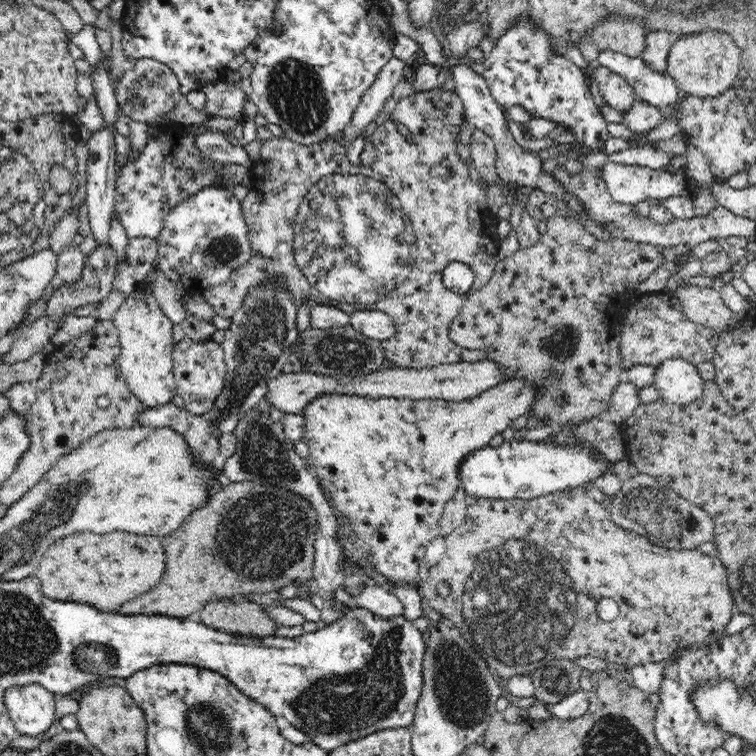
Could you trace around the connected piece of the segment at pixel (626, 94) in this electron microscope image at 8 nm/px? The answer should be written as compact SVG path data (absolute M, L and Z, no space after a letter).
M604 67L592 71L594 80L599 85L599 92L607 106L620 112L623 116L632 109L632 105L639 100L635 90L620 76L608 71Z

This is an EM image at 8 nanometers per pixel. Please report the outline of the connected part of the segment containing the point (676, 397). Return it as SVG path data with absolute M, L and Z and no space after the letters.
M682 358L664 360L656 367L656 380L654 385L659 391L660 398L679 405L696 402L706 382L698 367Z

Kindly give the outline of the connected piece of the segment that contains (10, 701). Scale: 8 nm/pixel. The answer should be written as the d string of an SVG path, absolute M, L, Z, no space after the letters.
M38 684L14 686L4 692L4 704L18 735L44 736L56 720L55 695Z

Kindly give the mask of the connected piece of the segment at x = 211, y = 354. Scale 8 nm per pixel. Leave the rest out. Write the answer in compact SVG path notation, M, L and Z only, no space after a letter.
M185 337L174 344L172 358L176 393L184 399L186 409L193 415L202 414L210 409L226 380L227 366L223 348L212 339L196 343Z

